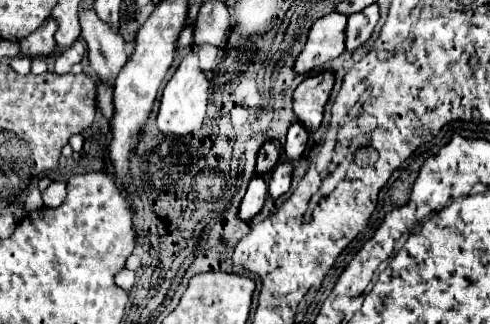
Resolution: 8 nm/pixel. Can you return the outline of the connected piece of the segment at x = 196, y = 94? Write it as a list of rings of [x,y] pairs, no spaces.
[[[190,51],[188,55],[184,55],[176,73],[166,83],[166,91],[162,93],[160,111],[158,111],[158,117],[156,117],[158,129],[166,135],[196,133],[202,127],[202,119],[206,115],[206,103],[208,103],[208,95],[210,95],[208,89],[210,89],[210,81],[198,65],[198,55],[194,51]]]

